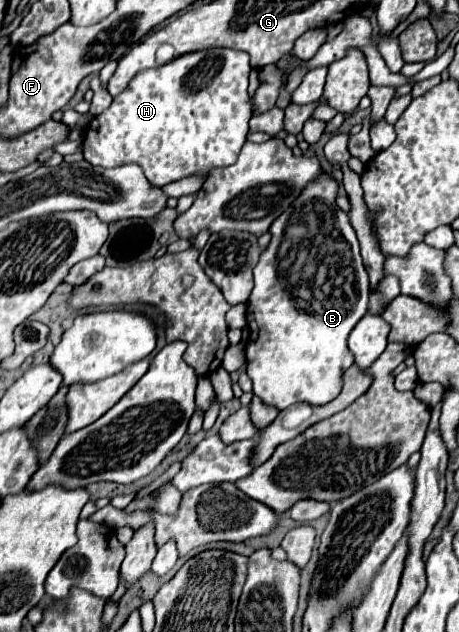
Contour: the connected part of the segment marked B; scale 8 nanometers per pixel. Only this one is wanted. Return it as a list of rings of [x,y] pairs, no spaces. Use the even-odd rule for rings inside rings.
[[[323,172],[317,178],[317,182],[307,184],[305,190],[299,194],[297,202],[293,202],[293,206],[271,224],[269,228],[271,242],[267,250],[261,254],[259,264],[253,270],[255,288],[247,302],[247,324],[251,330],[245,346],[247,376],[253,382],[253,394],[259,396],[263,404],[273,406],[277,410],[285,410],[295,402],[323,406],[339,396],[343,386],[343,374],[353,364],[353,356],[347,348],[347,336],[353,330],[353,326],[359,322],[359,318],[367,314],[369,308],[369,276],[365,274],[361,262],[359,242],[349,224],[349,216],[335,206],[335,194],[337,194],[337,182],[327,172]],[[333,228],[335,228],[335,240],[329,240]]]

